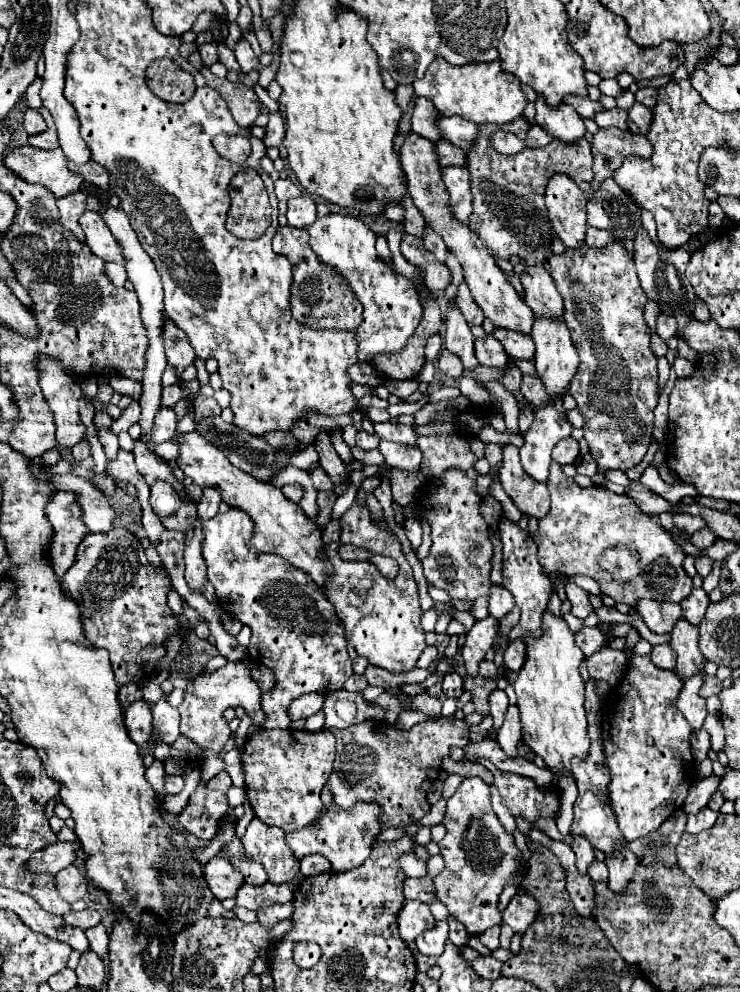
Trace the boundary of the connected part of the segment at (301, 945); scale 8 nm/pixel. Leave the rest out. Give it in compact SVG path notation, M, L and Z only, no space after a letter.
M299 941L293 949L293 961L301 967L301 969L309 969L315 967L317 961L321 957L321 949L317 951L315 945L311 945L309 941Z

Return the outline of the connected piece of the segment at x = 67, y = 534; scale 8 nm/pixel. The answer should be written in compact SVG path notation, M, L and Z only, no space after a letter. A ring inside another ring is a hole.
M55 491L45 507L45 517L53 529L47 553L51 555L53 573L59 579L73 565L79 543L89 535L87 525L81 521L81 507L77 505L77 499L79 493L75 491Z

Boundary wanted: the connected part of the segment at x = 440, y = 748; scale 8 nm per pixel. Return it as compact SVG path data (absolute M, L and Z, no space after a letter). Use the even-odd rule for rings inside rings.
M455 715L441 717L441 719L429 719L423 723L417 723L411 731L401 731L383 721L367 721L359 723L355 727L347 727L347 731L337 733L337 759L335 759L335 771L327 779L329 793L333 797L333 803L341 809L351 809L357 801L365 803L377 803L381 807L381 825L385 827L407 827L409 823L417 823L425 817L429 811L427 793L431 785L435 783L441 761L449 757L451 747L465 747L469 743L469 723L465 719L457 719Z

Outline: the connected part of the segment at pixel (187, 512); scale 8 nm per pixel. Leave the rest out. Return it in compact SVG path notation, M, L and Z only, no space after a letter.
M183 503L174 515L163 519L162 524L169 530L185 533L187 527L191 527L193 521L195 521L195 505L191 505L191 503L185 505Z

